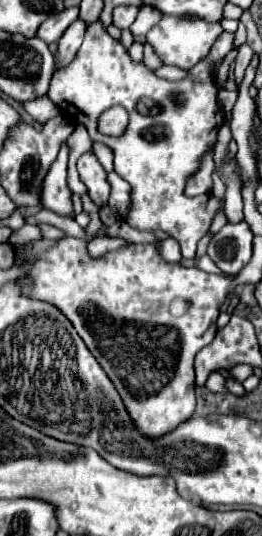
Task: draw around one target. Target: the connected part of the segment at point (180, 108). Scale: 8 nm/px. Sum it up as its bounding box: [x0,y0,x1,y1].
[47,21,235,259]

